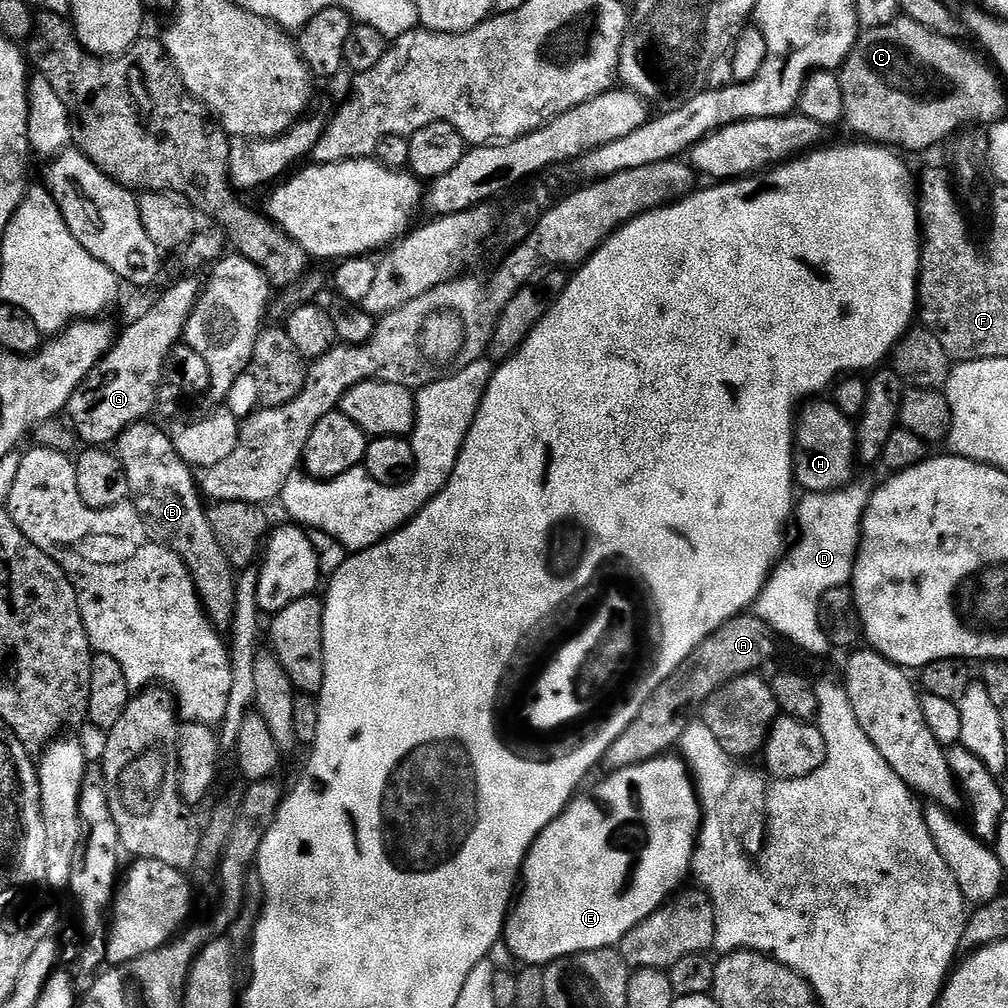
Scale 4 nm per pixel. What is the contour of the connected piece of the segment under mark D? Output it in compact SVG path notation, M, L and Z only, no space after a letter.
M858 480L833 492L801 495L794 512L795 523L800 523L800 537L773 568L754 605L754 615L762 618L773 634L785 636L794 647L816 658L829 655L824 651L826 634L820 625L822 594L851 581L871 492L872 486Z

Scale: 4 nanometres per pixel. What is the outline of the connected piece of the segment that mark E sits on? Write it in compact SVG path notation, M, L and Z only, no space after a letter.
M665 754L654 758L650 762L642 762L638 766L623 768L617 772L605 775L605 780L593 790L592 796L580 794L564 809L562 815L554 818L546 830L538 834L528 852L528 858L522 869L522 891L511 909L502 933L503 943L521 961L524 966L547 966L553 960L560 960L564 956L573 956L579 952L589 952L595 948L611 948L619 945L620 939L638 922L642 922L650 914L654 914L681 887L684 879L689 879L692 861L698 852L698 837L702 823L700 811L700 797L696 794L696 786L690 775L690 769L683 759L676 754Z

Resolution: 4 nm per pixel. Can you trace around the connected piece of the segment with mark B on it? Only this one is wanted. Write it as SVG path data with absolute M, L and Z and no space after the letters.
M153 422L131 424L129 428L114 441L114 451L119 456L122 466L126 470L126 482L130 482L128 495L131 503L135 504L140 517L148 525L148 531L161 544L165 544L188 567L190 578L194 582L197 594L200 595L200 605L208 615L208 621L215 624L217 629L231 629L236 605L237 573L231 562L226 558L222 546L218 546L218 538L214 538L214 530L210 526L208 508L201 493L197 477L191 464L187 464L178 454L176 441L171 435L167 436L158 425Z

